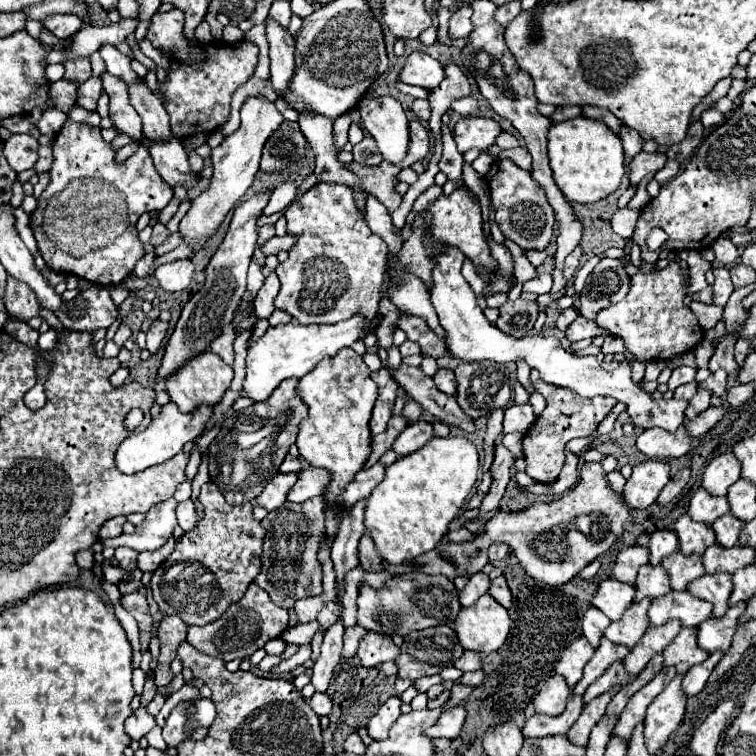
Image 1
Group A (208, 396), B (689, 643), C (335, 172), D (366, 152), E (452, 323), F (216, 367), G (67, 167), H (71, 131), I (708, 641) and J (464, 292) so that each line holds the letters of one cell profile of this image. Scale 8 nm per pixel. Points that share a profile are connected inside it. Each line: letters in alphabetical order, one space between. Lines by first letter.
A F
B
C
D
E J
G H
I

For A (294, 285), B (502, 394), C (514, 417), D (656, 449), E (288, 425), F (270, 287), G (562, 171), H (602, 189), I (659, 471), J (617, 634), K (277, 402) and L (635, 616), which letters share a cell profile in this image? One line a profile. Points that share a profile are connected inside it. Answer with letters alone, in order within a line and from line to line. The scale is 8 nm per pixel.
A
B
C
D
E K
F
G H
I
J L

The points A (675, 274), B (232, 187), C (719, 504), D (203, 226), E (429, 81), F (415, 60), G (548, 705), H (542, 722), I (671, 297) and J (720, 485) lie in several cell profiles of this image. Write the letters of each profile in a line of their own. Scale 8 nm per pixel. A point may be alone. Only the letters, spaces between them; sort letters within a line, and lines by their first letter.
A I
B D
C
E F
G
H
J

